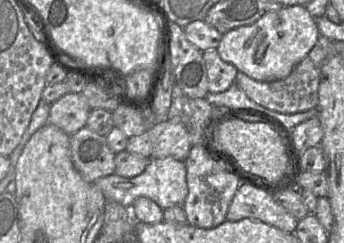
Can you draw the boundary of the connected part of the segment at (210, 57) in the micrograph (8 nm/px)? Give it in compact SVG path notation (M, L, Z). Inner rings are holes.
M209 48L203 51L206 64L208 92L220 93L226 91L236 79L238 69L221 59L217 48Z

